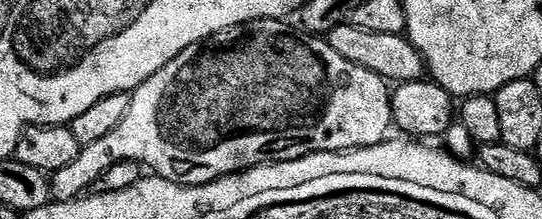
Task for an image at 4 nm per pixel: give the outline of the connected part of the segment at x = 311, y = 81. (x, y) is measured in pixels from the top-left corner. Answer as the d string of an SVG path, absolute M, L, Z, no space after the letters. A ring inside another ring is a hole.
M281 19L254 20L209 36L201 44L188 46L188 50L172 58L172 62L134 89L130 118L123 120L112 134L100 138L100 142L85 145L72 163L53 173L51 197L58 202L73 200L112 165L134 160L147 164L155 177L193 186L210 184L224 176L245 172L247 168L295 160L309 152L349 152L383 143L384 137L378 128L386 133L392 128L392 92L387 81L372 70L350 62L344 54L336 54L329 39L289 32L282 24L285 23ZM198 80L204 80L202 86L192 90Z

